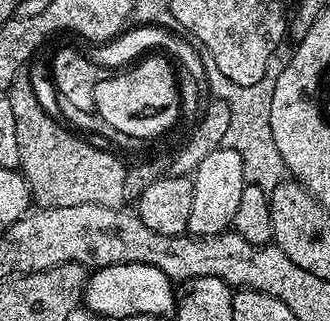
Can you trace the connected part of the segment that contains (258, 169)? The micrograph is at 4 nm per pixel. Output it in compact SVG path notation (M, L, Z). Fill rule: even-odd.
M267 77L261 79L253 90L235 86L228 97L230 120L225 146L236 149L236 153L240 153L240 161L244 165L244 177L247 183L262 187L267 193L273 191L276 185L284 182L288 175L284 161L272 141L272 129L270 128L272 93L275 89L276 78ZM254 95L258 98L254 103L255 111L253 105L250 104Z

